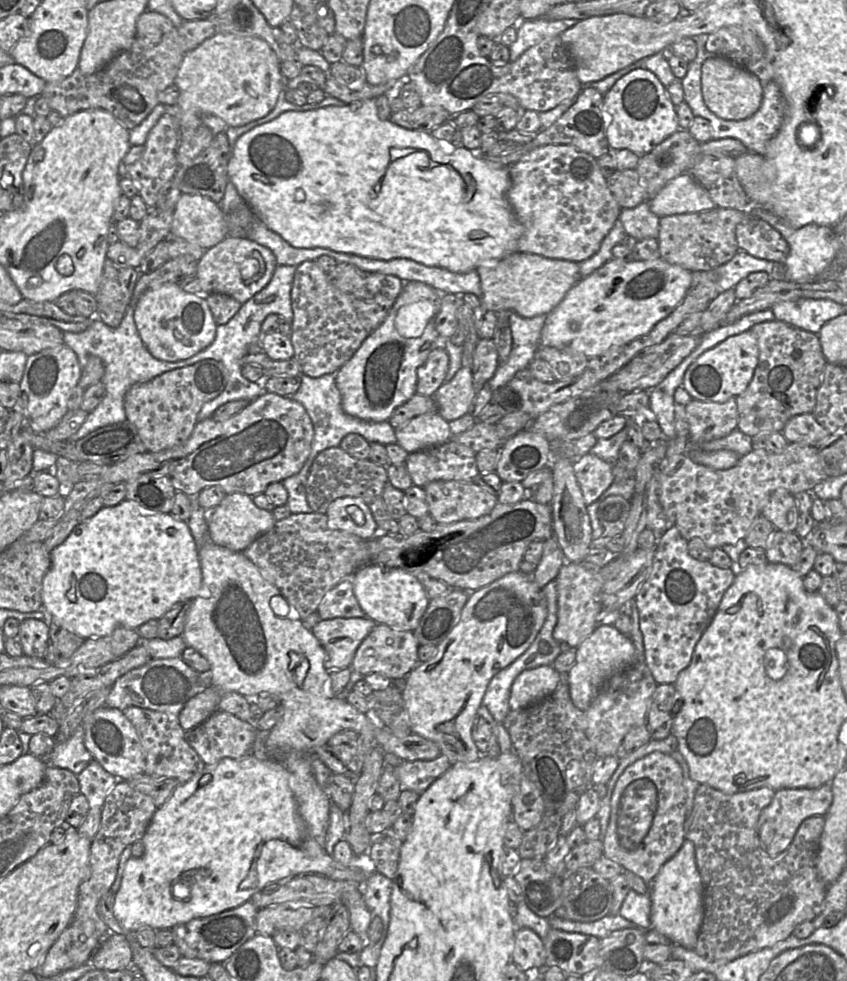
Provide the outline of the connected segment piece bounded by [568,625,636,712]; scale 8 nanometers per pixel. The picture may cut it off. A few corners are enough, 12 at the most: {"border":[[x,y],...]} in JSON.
{"border":[[598,626],[576,648],[570,697],[585,712],[634,662],[630,637]]}

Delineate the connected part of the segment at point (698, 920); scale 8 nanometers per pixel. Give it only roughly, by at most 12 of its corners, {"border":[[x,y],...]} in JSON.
{"border":[[693,842],[649,884],[651,927],[694,950],[704,887]]}

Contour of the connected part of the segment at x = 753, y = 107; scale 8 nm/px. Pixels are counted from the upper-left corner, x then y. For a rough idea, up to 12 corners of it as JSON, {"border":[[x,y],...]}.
{"border":[[723,56],[701,69],[706,106],[724,120],[755,114],[764,84]]}

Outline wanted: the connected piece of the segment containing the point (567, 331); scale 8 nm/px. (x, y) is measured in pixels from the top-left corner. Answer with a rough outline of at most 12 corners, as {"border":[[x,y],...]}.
{"border":[[613,258],[548,314],[540,345],[605,355],[683,301],[692,272]]}

